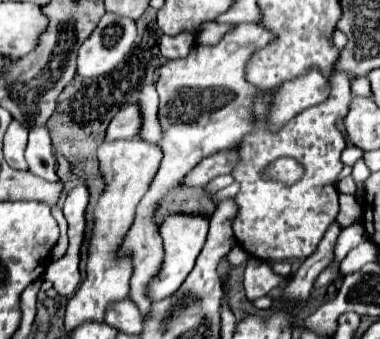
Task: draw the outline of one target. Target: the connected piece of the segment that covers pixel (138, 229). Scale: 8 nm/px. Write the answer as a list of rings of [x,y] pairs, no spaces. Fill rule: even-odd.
[[[238,24],[218,44],[214,44],[214,46],[198,44],[190,50],[188,56],[178,58],[178,60],[168,60],[160,68],[158,120],[162,126],[162,140],[158,142],[158,146],[162,150],[164,158],[162,158],[158,176],[154,178],[150,190],[140,200],[140,204],[136,208],[136,220],[134,220],[130,232],[126,234],[124,242],[122,242],[122,252],[130,252],[132,264],[134,264],[134,274],[130,280],[130,300],[136,302],[136,306],[142,310],[142,314],[146,314],[150,308],[150,300],[146,298],[146,282],[150,282],[150,278],[154,278],[154,274],[158,274],[158,266],[162,264],[162,236],[158,234],[160,224],[156,222],[156,212],[158,212],[162,200],[168,196],[168,192],[182,182],[182,178],[186,176],[188,170],[192,170],[202,158],[206,158],[210,154],[234,148],[236,142],[246,132],[250,132],[254,128],[254,124],[252,124],[252,98],[254,98],[254,94],[258,94],[258,90],[244,80],[244,64],[248,62],[250,54],[254,50],[258,50],[260,46],[264,46],[268,40],[270,40],[270,32],[260,28],[258,24]]]

